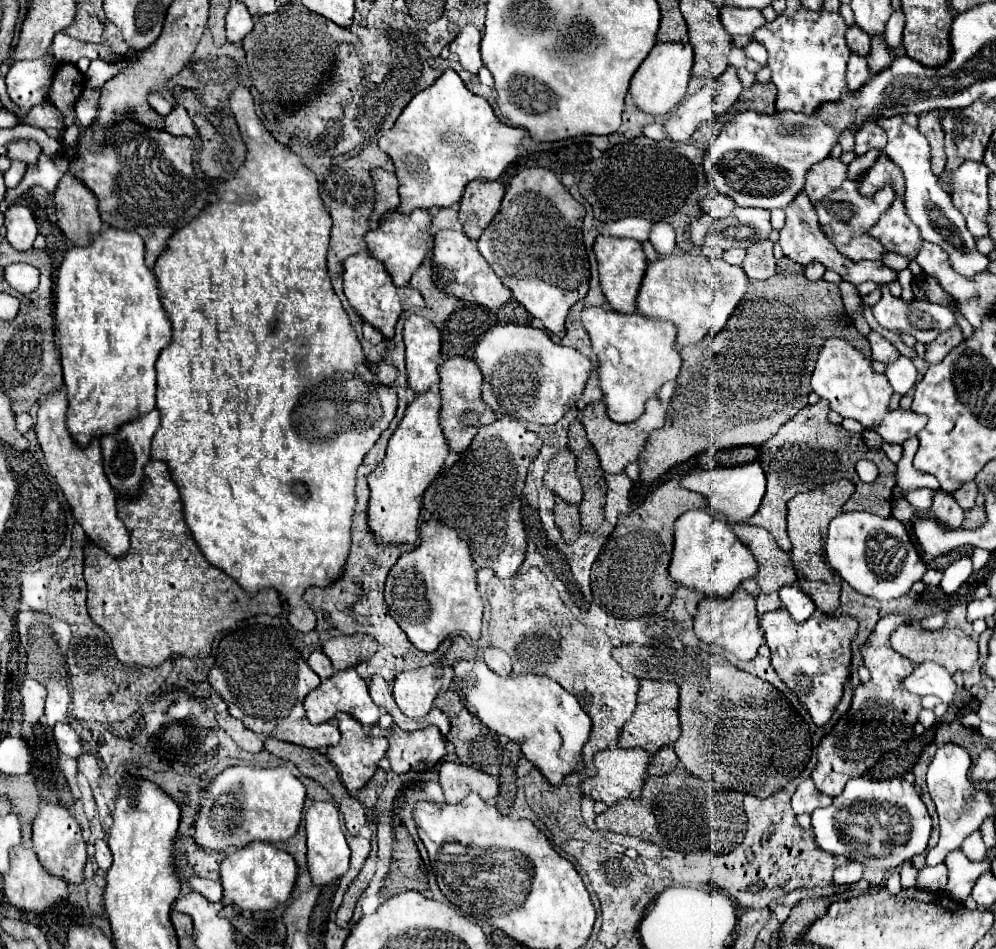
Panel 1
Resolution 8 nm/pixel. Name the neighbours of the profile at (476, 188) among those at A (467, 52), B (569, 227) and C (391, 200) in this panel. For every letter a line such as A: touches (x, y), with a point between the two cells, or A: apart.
A: apart
B: touches (494, 215)
C: apart

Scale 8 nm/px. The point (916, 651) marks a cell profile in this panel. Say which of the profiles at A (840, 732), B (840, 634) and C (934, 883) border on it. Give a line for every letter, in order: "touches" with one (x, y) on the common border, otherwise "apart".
A: touches (898, 651)
B: apart
C: apart

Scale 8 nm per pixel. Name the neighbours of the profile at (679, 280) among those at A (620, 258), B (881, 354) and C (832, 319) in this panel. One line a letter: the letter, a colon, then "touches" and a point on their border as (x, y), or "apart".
A: touches (639, 288)
B: apart
C: touches (725, 324)

